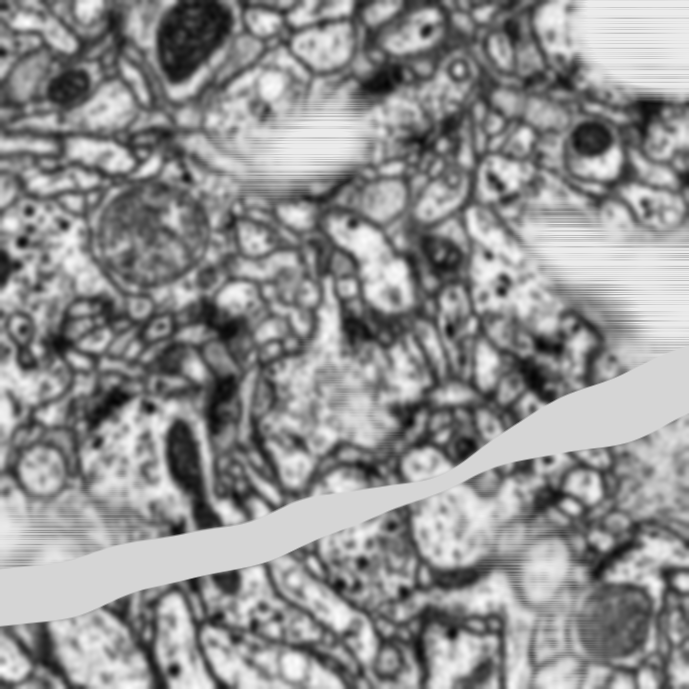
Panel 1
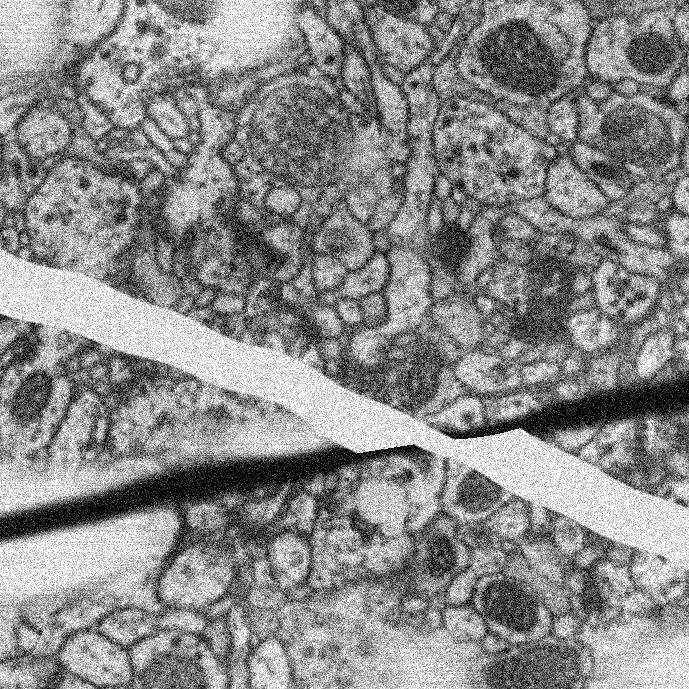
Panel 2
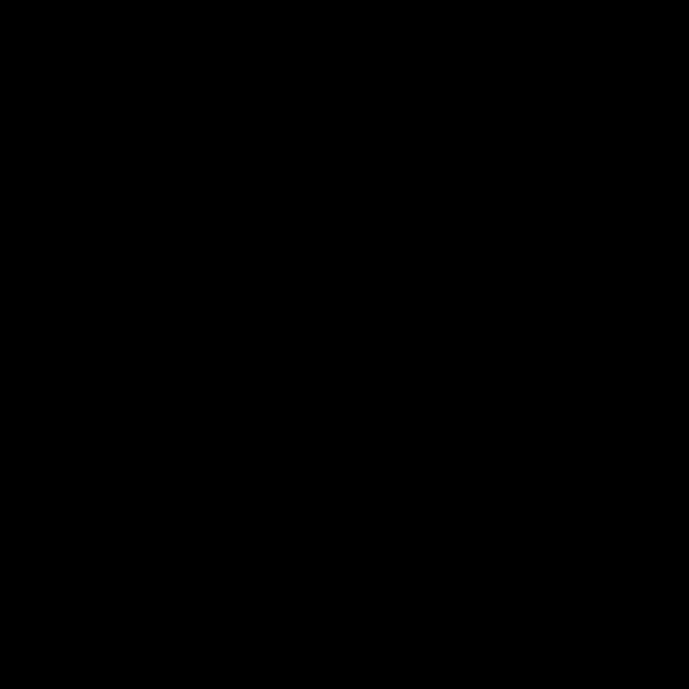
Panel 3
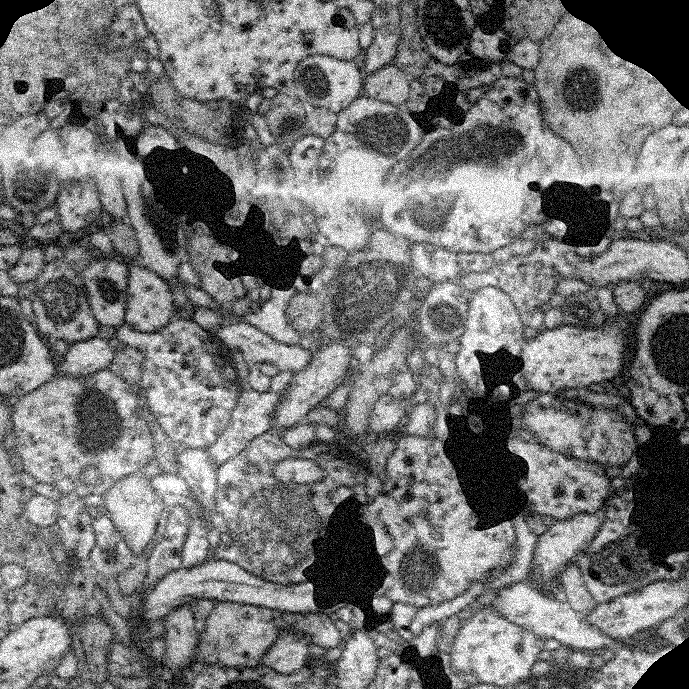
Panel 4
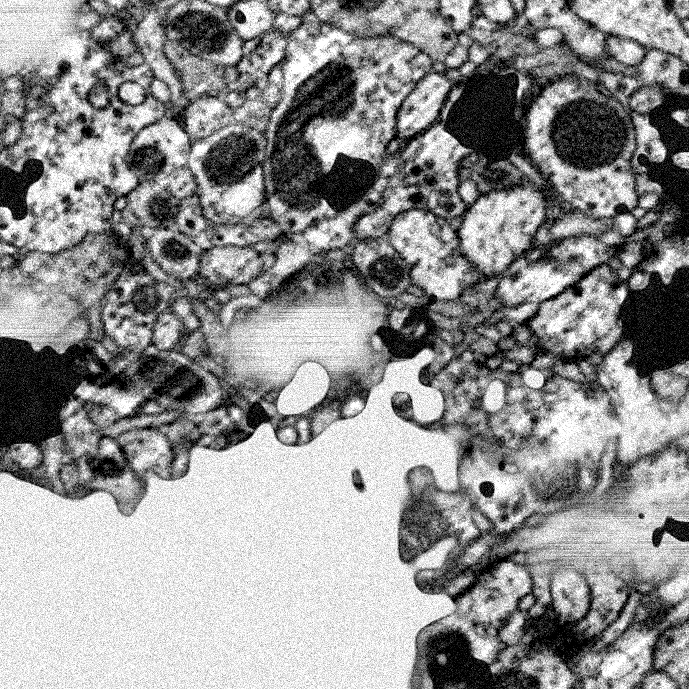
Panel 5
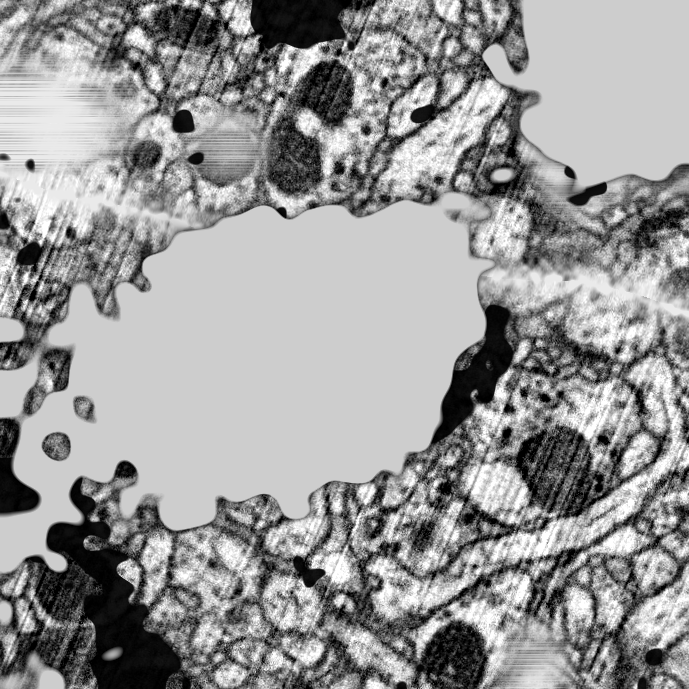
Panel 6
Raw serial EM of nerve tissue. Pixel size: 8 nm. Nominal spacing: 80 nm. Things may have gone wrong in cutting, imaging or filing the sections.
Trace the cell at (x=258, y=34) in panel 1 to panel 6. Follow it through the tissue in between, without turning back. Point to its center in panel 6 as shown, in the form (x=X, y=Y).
(x=156, y=559)

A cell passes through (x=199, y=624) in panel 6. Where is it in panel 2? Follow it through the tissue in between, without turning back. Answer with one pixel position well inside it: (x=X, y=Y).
(x=530, y=43)

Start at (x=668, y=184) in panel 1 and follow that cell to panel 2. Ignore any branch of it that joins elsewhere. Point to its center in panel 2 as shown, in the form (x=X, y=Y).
(x=569, y=537)

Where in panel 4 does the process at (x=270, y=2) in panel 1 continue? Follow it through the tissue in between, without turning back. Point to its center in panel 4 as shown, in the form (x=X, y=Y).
(x=61, y=305)

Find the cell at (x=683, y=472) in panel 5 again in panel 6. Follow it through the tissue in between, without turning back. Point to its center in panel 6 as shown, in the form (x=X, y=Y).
(x=668, y=508)

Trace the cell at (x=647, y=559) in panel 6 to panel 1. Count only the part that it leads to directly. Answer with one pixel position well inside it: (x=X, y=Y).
(x=40, y=469)

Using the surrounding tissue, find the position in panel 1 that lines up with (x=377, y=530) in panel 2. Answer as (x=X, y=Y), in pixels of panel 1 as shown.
(x=568, y=341)

